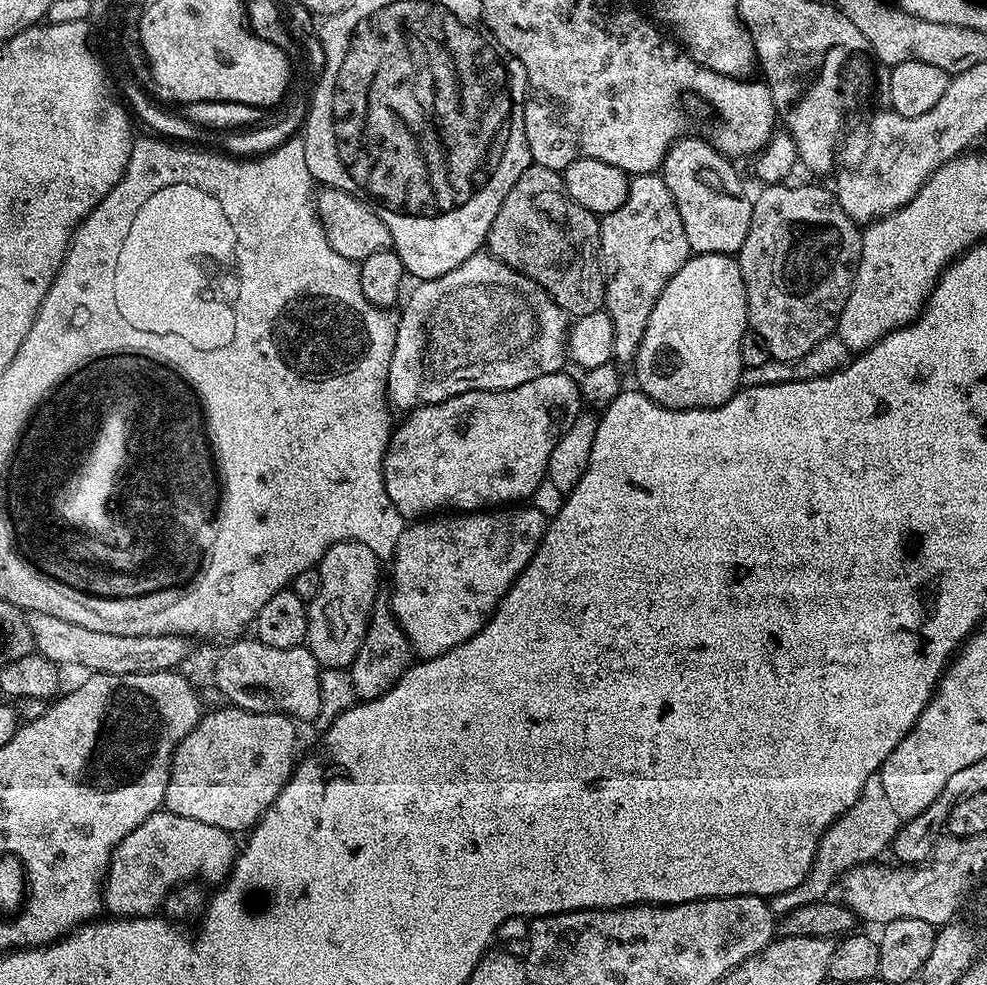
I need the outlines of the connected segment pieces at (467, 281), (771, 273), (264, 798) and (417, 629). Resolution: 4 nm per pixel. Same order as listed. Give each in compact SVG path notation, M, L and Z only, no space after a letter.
M481 250L475 256L466 258L462 266L450 270L450 274L442 274L433 280L422 280L415 285L416 289L403 301L396 320L396 337L394 338L394 354L390 358L390 370L388 371L388 402L393 409L404 408L411 410L421 408L424 404L437 404L446 398L454 398L458 394L467 392L497 392L506 390L514 386L522 386L522 382L534 382L534 378L542 378L542 374L554 374L561 371L566 364L566 345L568 343L568 329L570 327L570 317L567 312L562 311L558 305L552 301L550 294L538 282L534 282L528 276L523 276L520 272L487 251Z
M790 183L760 188L760 197L752 200L749 233L738 253L742 282L746 286L749 329L762 334L773 360L787 361L809 354L818 342L837 331L840 315L854 286L864 241L861 225L842 210L835 191L828 189L827 192L816 184Z
M223 706L217 712L205 711L200 721L182 738L172 756L172 769L163 807L182 818L194 818L194 822L206 822L206 826L218 826L223 832L247 833L255 828L264 812L275 802L278 794L291 778L296 756L297 721L281 712L248 712L244 708Z
M500 506L495 510L481 510L463 514L440 514L435 518L417 519L405 527L402 538L398 540L396 552L390 558L390 564L392 564L392 596L390 595L390 603L392 613L396 615L396 620L402 626L404 635L408 637L408 647L415 655L417 652L417 657L440 656L444 652L449 652L454 646L474 638L474 634L478 634L478 630L484 628L485 620L492 615L492 611L500 603L500 599L510 590L510 586L518 578L520 571L528 565L530 558L534 558L534 554L544 537L546 516L543 516L536 508L524 507L528 506Z

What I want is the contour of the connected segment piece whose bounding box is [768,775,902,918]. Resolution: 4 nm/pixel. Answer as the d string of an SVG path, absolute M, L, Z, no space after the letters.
M879 775L866 778L866 786L862 786L858 802L854 802L854 806L850 806L846 814L842 814L836 823L824 831L810 874L801 884L794 886L794 890L786 890L768 900L773 916L783 918L798 910L798 906L821 903L827 897L824 895L831 888L833 891L839 885L840 878L851 868L873 863L877 858L883 857L880 855L889 851L892 841L899 834L901 825L898 813L894 811L894 805L888 801Z

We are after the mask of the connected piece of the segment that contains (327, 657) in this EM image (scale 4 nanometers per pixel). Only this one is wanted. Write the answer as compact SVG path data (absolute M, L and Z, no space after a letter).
M343 540L330 550L319 562L322 574L322 587L318 598L307 601L308 605L308 638L306 646L310 654L320 663L321 669L351 669L356 661L362 638L368 629L368 619L378 599L376 591L380 588L381 557L362 546L362 542Z

